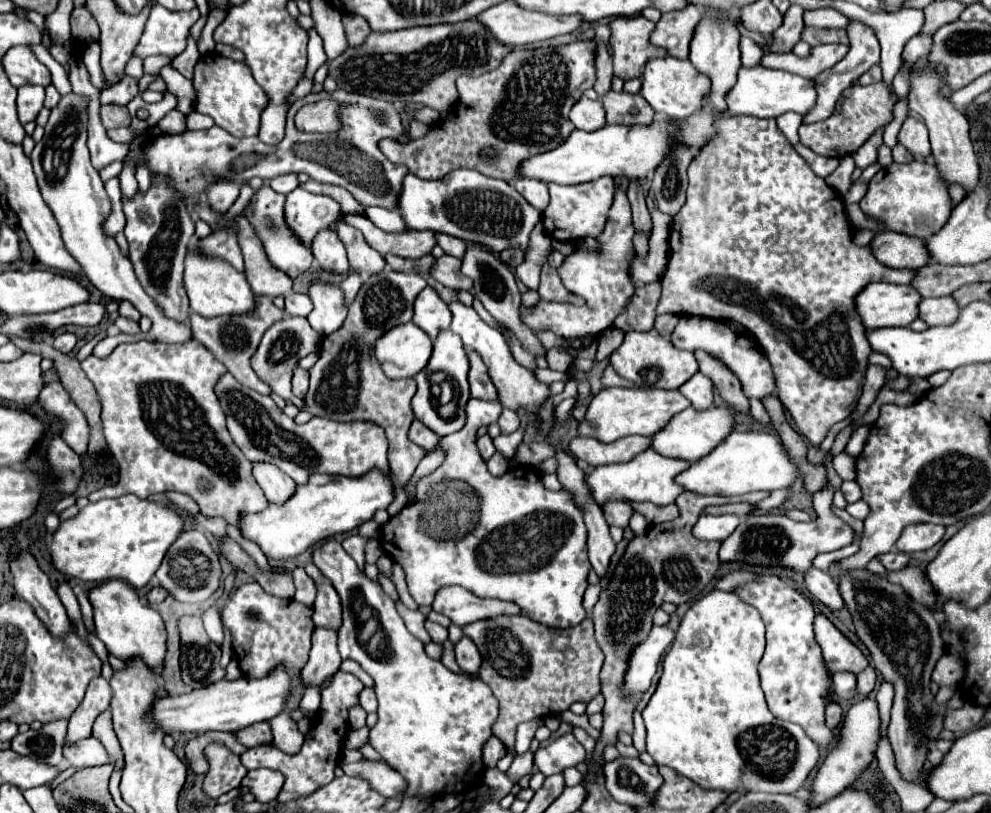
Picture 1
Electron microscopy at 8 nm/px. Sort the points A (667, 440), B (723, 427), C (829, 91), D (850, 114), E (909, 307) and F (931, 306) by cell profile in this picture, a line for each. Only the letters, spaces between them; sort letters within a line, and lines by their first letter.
A B
C
D
E
F

